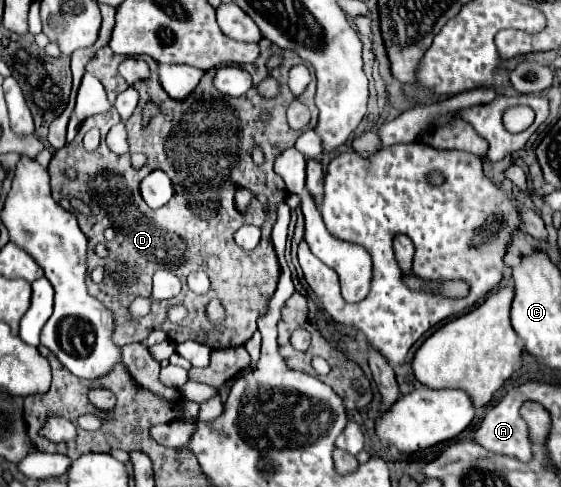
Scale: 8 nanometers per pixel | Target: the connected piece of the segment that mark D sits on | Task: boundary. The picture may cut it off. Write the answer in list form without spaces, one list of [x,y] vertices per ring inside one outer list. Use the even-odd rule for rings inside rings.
[[[261,39],[259,43],[261,55],[253,65],[247,65],[247,71],[253,77],[253,89],[249,89],[245,95],[239,99],[221,95],[213,87],[213,75],[215,71],[207,71],[205,77],[201,79],[199,87],[183,101],[171,99],[165,89],[159,85],[159,75],[157,75],[157,61],[153,57],[141,55],[149,67],[151,67],[151,77],[147,81],[133,83],[133,87],[139,91],[139,105],[133,111],[133,115],[127,119],[125,129],[129,133],[129,153],[117,155],[107,149],[105,145],[105,135],[107,131],[121,121],[119,113],[115,107],[111,107],[107,113],[93,115],[83,121],[77,137],[67,143],[63,149],[57,149],[53,153],[53,159],[49,163],[49,175],[51,175],[51,191],[53,199],[59,201],[67,211],[71,211],[69,199],[71,197],[81,197],[93,211],[89,219],[83,219],[83,215],[77,215],[79,227],[85,233],[89,247],[95,247],[97,243],[105,243],[103,239],[103,227],[105,223],[111,225],[117,233],[117,237],[109,243],[105,243],[109,255],[105,259],[97,257],[93,249],[87,251],[87,265],[89,271],[95,265],[103,265],[105,277],[99,285],[87,285],[89,293],[103,301],[107,309],[113,311],[115,317],[115,333],[113,341],[117,345],[127,345],[127,343],[143,343],[147,335],[153,329],[163,329],[173,343],[181,341],[199,341],[203,345],[209,345],[211,349],[225,349],[225,347],[241,347],[245,341],[253,335],[257,329],[255,319],[259,315],[259,299],[267,299],[273,289],[276,289],[280,270],[277,265],[277,257],[271,245],[271,223],[267,219],[265,207],[253,197],[247,211],[239,211],[235,203],[235,189],[247,189],[251,193],[263,193],[273,209],[273,205],[281,203],[287,195],[283,179],[275,175],[273,171],[273,161],[279,153],[285,149],[293,147],[299,135],[305,129],[313,129],[317,123],[317,107],[313,103],[315,95],[315,83],[309,83],[307,89],[295,97],[289,87],[287,87],[287,73],[293,65],[301,63],[301,59],[295,53],[283,51],[277,45],[273,45],[269,39]],[[271,55],[281,55],[283,63],[275,67],[273,71],[267,69],[267,59]],[[267,75],[273,75],[279,79],[283,91],[279,97],[265,101],[257,93],[257,83],[265,79]],[[293,99],[299,99],[305,103],[311,111],[311,121],[305,129],[291,129],[285,119],[285,111]],[[147,101],[157,101],[161,105],[161,115],[155,117],[147,127],[141,125],[141,109]],[[261,113],[269,113],[271,119],[265,123],[265,147],[263,151],[263,165],[253,163],[253,147],[259,143],[259,133],[257,129],[261,127]],[[89,127],[99,127],[101,129],[101,145],[97,151],[87,153],[83,149],[83,135],[89,131]],[[141,151],[147,153],[149,163],[145,169],[135,171],[131,167],[129,155]],[[65,169],[77,169],[79,179],[77,181],[67,181],[65,179]],[[153,169],[161,169],[169,175],[169,179],[175,185],[175,195],[173,201],[167,205],[151,211],[147,203],[143,201],[139,193],[139,183],[147,173]],[[241,225],[257,225],[261,227],[261,241],[253,251],[245,251],[235,245],[233,235]],[[157,269],[171,269],[181,281],[183,281],[183,291],[181,295],[169,299],[169,301],[153,301],[151,313],[141,319],[141,321],[129,321],[127,317],[127,305],[137,297],[137,295],[151,295],[151,277]],[[203,269],[209,279],[211,279],[211,289],[207,295],[195,295],[187,289],[185,279],[189,273]],[[209,299],[229,299],[229,309],[227,317],[221,325],[213,325],[205,319],[205,305]],[[173,305],[183,305],[187,309],[187,317],[179,323],[171,323],[167,319],[167,309]]]

